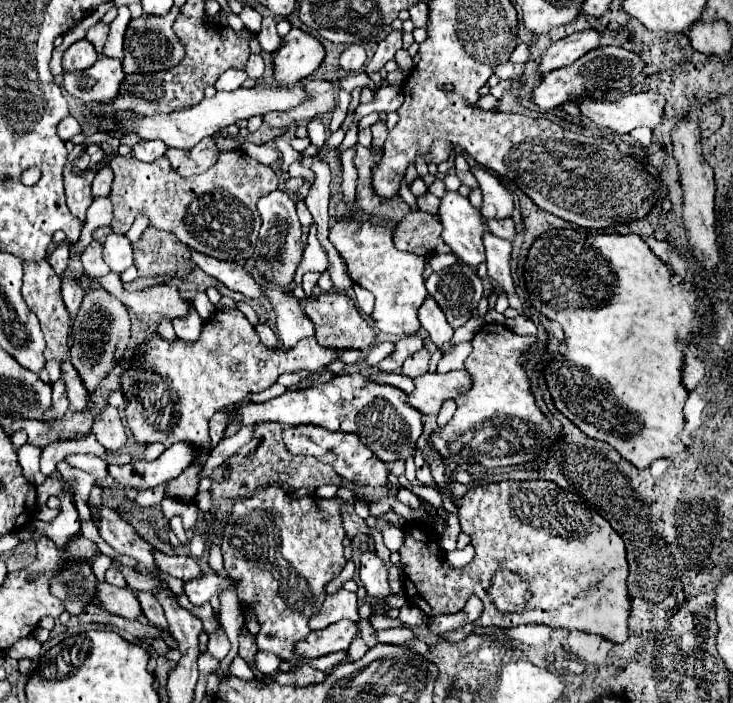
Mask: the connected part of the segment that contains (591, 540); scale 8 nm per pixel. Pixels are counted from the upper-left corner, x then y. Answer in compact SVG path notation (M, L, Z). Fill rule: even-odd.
M505 480L505 482L491 482L485 486L475 486L471 488L459 506L459 520L461 520L461 530L465 534L469 534L473 538L475 544L475 558L463 566L463 568L451 568L449 564L445 564L445 552L439 546L439 542L435 540L435 530L431 524L427 522L411 522L405 526L405 544L401 546L399 554L401 554L401 562L405 564L405 574L409 578L407 584L407 600L411 604L415 604L417 608L421 608L427 616L437 616L437 614L455 614L459 612L465 602L469 600L469 596L479 596L485 610L481 614L481 618L475 622L475 626L499 626L499 628L513 628L513 626L521 626L521 624L545 624L551 628L567 628L567 630L581 630L581 632L589 632L589 634L599 634L611 642L625 642L629 636L629 614L631 614L631 596L629 596L629 586L627 586L627 576L629 576L629 564L627 564L627 552L625 552L625 542L623 538L611 528L611 524L593 508L589 508L583 500L579 500L579 496L575 492L567 492L563 488L559 488L553 482L547 480L535 480L535 482L513 482L513 480ZM495 568L511 568L511 572L519 572L519 576L523 576L523 580L527 580L527 588L531 588L531 600L527 600L527 604L523 604L523 608L519 608L519 612L499 612L499 608L495 608L495 604L491 604L491 598L487 596L487 586L491 586L491 576L495 576Z

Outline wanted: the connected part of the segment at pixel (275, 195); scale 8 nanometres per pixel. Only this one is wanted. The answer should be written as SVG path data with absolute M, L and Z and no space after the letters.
M273 190L273 192L269 192L269 196L263 196L257 202L257 210L263 218L263 224L261 224L257 248L253 254L255 268L259 270L261 278L267 284L271 284L275 288L289 286L289 276L295 276L297 266L301 264L299 254L305 250L303 242L301 242L301 224L299 224L297 212L295 212L295 200L285 190Z

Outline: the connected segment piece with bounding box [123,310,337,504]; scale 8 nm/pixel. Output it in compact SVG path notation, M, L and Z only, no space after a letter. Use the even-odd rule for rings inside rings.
M239 310L215 312L215 316L209 318L203 326L205 328L201 332L201 338L193 344L183 342L183 340L177 340L171 344L161 338L151 338L147 348L143 348L135 356L135 360L125 366L125 374L123 374L123 392L129 402L127 410L125 410L125 418L127 418L127 424L135 436L135 440L141 444L187 442L195 448L195 460L191 462L191 466L179 478L169 480L165 484L165 496L173 498L173 500L181 500L185 504L191 504L199 492L201 470L211 454L211 440L207 436L209 420L217 410L249 400L251 394L261 392L267 386L275 384L279 374L283 374L283 372L322 371L331 362L337 360L337 350L319 346L315 338L301 340L301 344L295 346L293 350L267 350L261 344L259 334L255 332L255 326L249 324L249 320Z

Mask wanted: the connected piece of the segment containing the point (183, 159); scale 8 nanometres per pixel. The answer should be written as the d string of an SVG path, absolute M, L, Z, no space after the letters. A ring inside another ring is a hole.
M207 138L207 140L201 140L195 148L191 148L189 154L185 150L171 148L167 150L165 156L175 168L175 172L179 172L181 176L193 176L193 174L205 172L211 164L215 164L215 160L219 158L219 150L215 146L215 140Z

